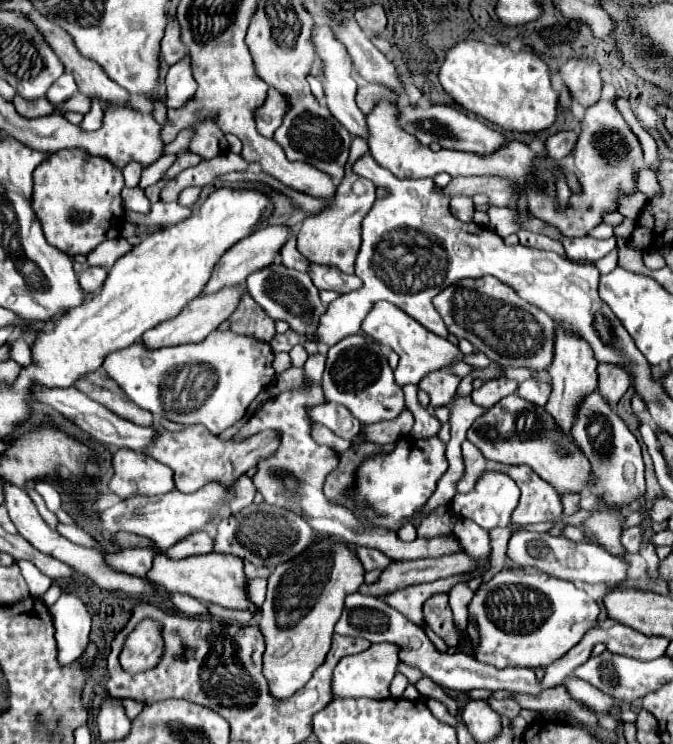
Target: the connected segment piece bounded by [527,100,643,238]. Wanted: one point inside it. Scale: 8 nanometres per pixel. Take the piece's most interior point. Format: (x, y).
(598, 153)

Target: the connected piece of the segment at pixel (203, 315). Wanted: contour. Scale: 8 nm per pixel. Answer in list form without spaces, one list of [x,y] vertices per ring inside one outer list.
[[[245,286],[239,288],[223,288],[223,292],[215,292],[215,296],[197,296],[191,300],[183,312],[143,334],[143,342],[147,348],[163,348],[163,346],[179,346],[179,344],[189,344],[189,342],[201,342],[209,332],[219,328],[227,316],[235,310],[235,304],[239,304],[239,292],[243,292]]]

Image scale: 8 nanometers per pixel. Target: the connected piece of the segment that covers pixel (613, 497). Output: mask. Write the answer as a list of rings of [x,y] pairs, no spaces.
[[[599,390],[591,392],[591,396],[585,396],[585,400],[581,400],[579,416],[575,416],[575,428],[571,428],[571,434],[589,458],[591,468],[597,476],[595,484],[603,488],[603,498],[607,504],[617,502],[621,506],[629,506],[645,492],[641,446],[633,432],[627,428],[627,424],[613,410],[613,406],[607,404],[603,396],[599,396]]]

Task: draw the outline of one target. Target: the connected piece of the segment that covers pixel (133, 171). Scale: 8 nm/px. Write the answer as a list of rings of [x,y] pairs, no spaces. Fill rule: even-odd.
[[[131,162],[123,168],[123,176],[125,176],[125,186],[129,188],[135,188],[139,184],[139,176],[141,176],[141,166],[137,162]]]

